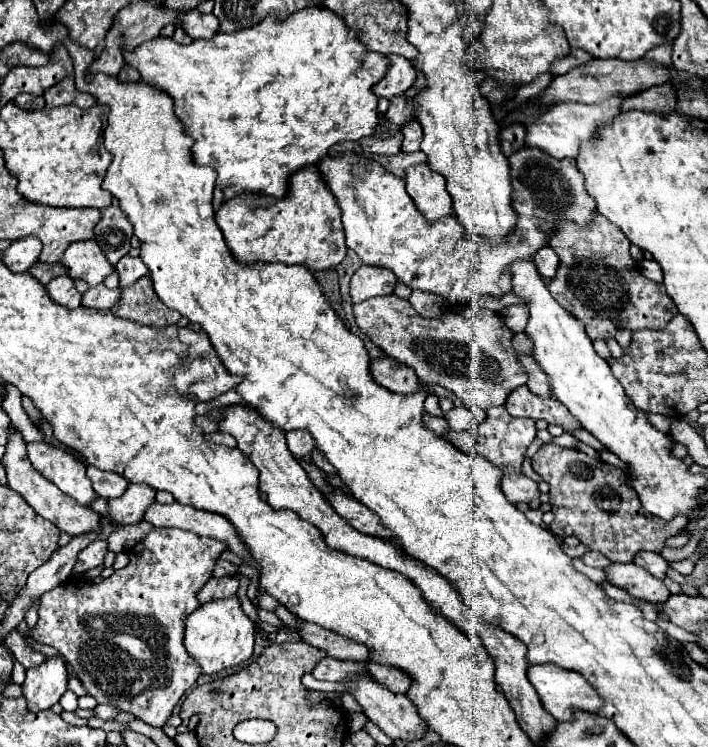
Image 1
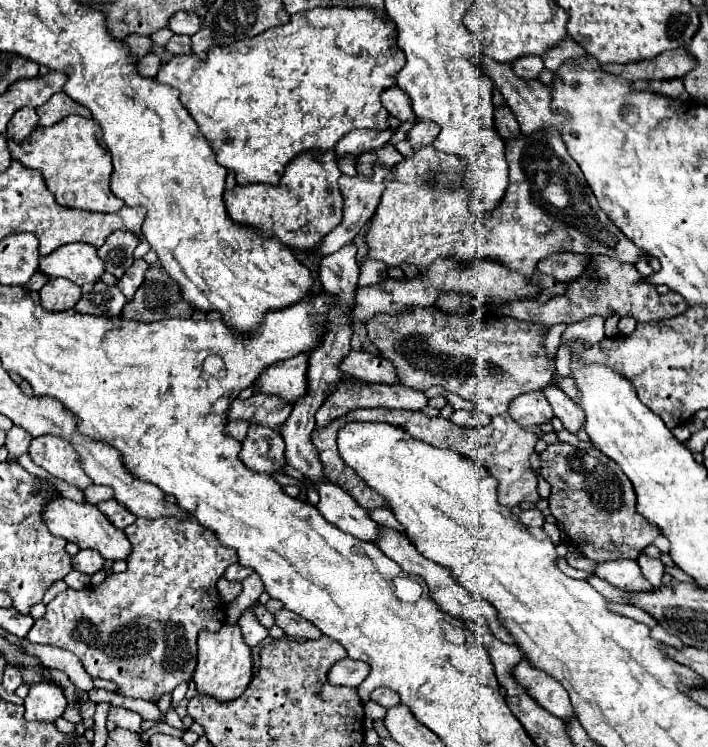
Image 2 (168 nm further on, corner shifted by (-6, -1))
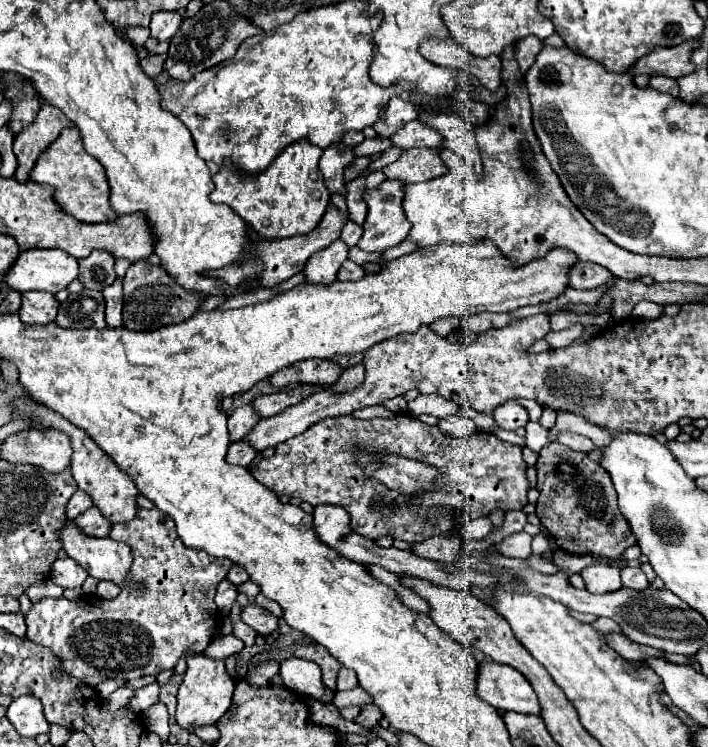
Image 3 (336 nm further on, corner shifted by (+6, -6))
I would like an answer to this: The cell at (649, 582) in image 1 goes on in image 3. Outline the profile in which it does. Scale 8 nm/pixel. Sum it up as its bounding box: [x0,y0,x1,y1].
[580,565,622,593]

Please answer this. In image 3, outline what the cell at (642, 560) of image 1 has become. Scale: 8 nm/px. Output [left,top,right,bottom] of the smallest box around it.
[622,567,648,589]

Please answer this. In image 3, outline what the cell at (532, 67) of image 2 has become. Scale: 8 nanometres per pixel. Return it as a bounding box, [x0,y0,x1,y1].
[514,35,542,75]

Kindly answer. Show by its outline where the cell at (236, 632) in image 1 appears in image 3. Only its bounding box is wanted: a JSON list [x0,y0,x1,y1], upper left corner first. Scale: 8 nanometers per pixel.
[176,655,234,731]

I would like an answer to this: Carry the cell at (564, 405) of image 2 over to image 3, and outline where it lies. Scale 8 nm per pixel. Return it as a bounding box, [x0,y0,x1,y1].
[556,431,594,453]

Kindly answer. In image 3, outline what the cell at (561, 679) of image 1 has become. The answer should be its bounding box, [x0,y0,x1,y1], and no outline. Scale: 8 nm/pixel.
[478,661,540,715]

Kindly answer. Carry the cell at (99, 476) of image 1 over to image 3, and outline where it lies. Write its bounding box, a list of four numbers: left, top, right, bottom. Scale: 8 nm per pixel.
[66,491,92,519]

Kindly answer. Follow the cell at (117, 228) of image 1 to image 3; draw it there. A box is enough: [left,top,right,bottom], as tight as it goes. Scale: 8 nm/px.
[78,249,116,291]

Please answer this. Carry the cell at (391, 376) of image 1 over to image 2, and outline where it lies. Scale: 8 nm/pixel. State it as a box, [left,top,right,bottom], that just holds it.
[340,352,396,384]

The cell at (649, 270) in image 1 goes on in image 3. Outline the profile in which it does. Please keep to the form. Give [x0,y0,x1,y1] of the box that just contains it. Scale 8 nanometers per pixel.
[632,300,664,320]

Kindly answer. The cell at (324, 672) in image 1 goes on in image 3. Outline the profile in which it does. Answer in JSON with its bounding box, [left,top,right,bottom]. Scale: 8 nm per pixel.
[338,667,358,691]

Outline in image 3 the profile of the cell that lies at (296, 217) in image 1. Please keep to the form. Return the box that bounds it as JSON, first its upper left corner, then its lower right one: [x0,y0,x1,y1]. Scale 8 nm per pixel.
[210,139,330,239]

